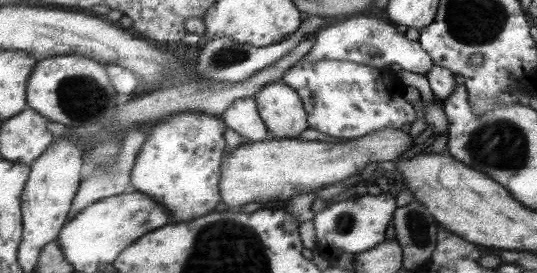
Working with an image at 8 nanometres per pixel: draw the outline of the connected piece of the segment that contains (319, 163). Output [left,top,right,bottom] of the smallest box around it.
[220,127,413,208]

